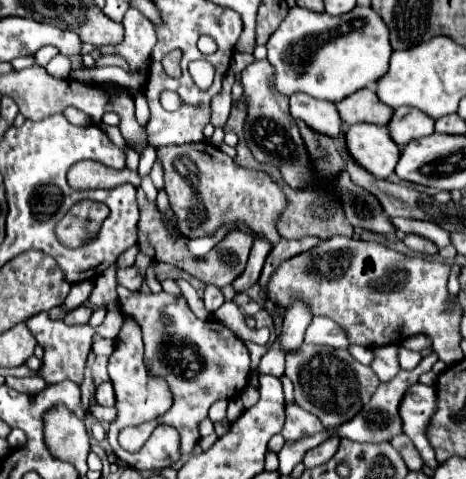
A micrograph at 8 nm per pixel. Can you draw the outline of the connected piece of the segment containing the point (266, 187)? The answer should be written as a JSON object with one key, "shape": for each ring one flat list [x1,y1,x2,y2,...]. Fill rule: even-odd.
{"shape":[[208,143,166,145,158,149,158,157,164,163,164,191,186,237,206,237,228,221,244,221,256,235,270,237,274,245,280,241,276,223,288,201,266,171,238,167,226,153]]}

